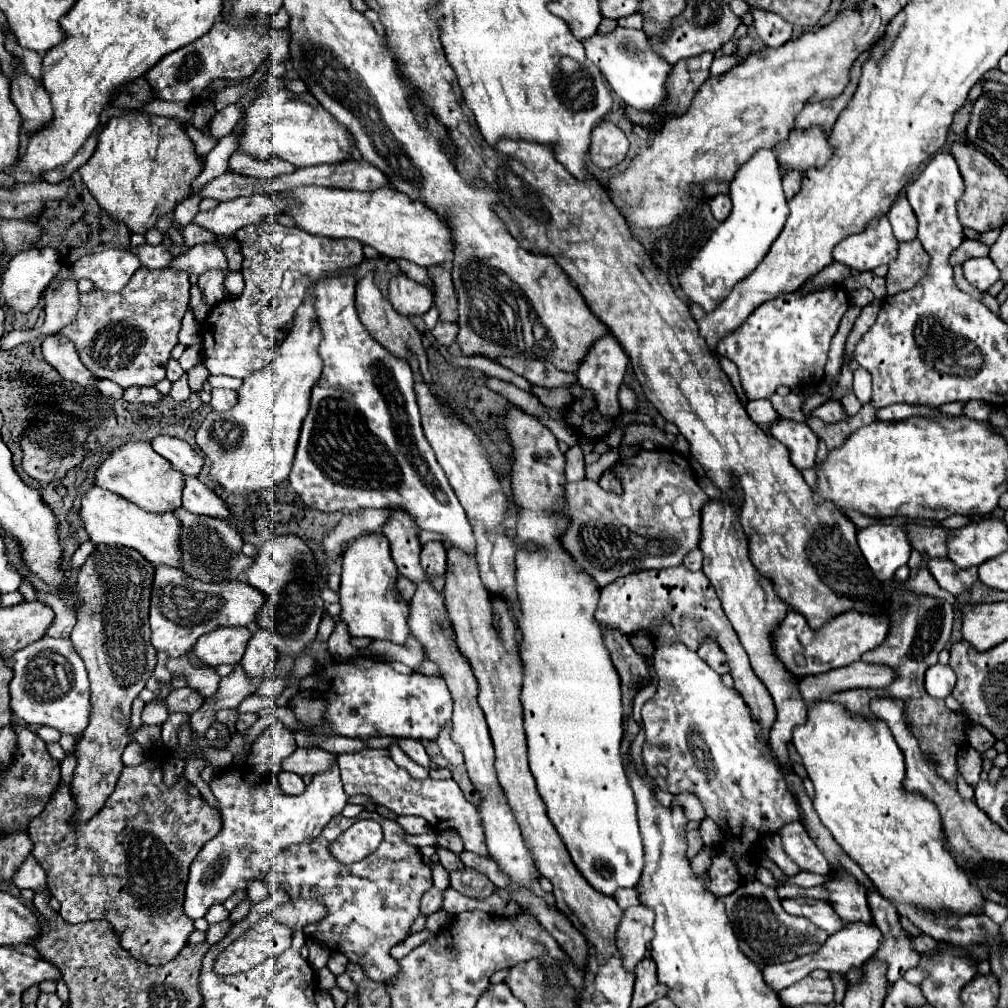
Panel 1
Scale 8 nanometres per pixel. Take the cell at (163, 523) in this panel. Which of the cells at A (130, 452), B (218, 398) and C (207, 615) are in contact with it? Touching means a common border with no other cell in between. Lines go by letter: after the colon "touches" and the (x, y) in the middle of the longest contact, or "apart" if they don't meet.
A: touches (132, 502)
B: apart
C: touches (167, 565)

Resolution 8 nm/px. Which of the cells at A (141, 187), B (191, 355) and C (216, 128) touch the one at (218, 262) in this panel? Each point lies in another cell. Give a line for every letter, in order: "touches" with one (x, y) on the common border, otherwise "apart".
A: apart
B: apart
C: apart

